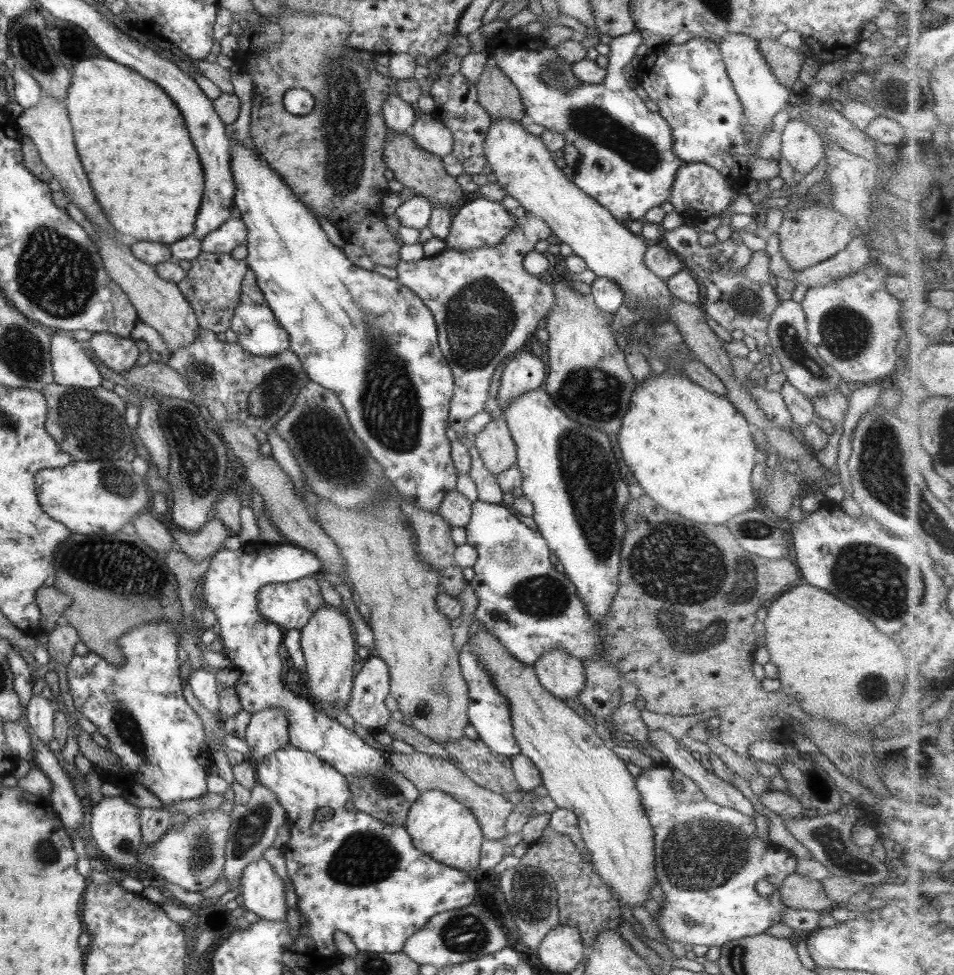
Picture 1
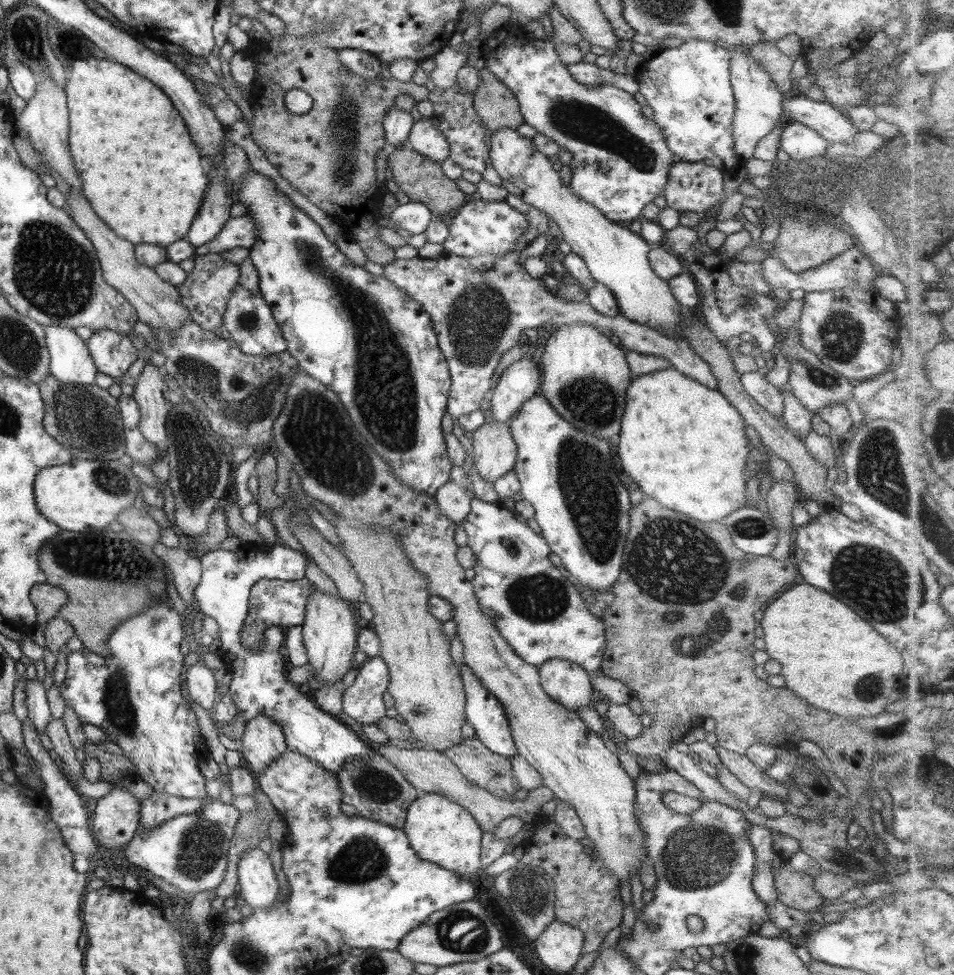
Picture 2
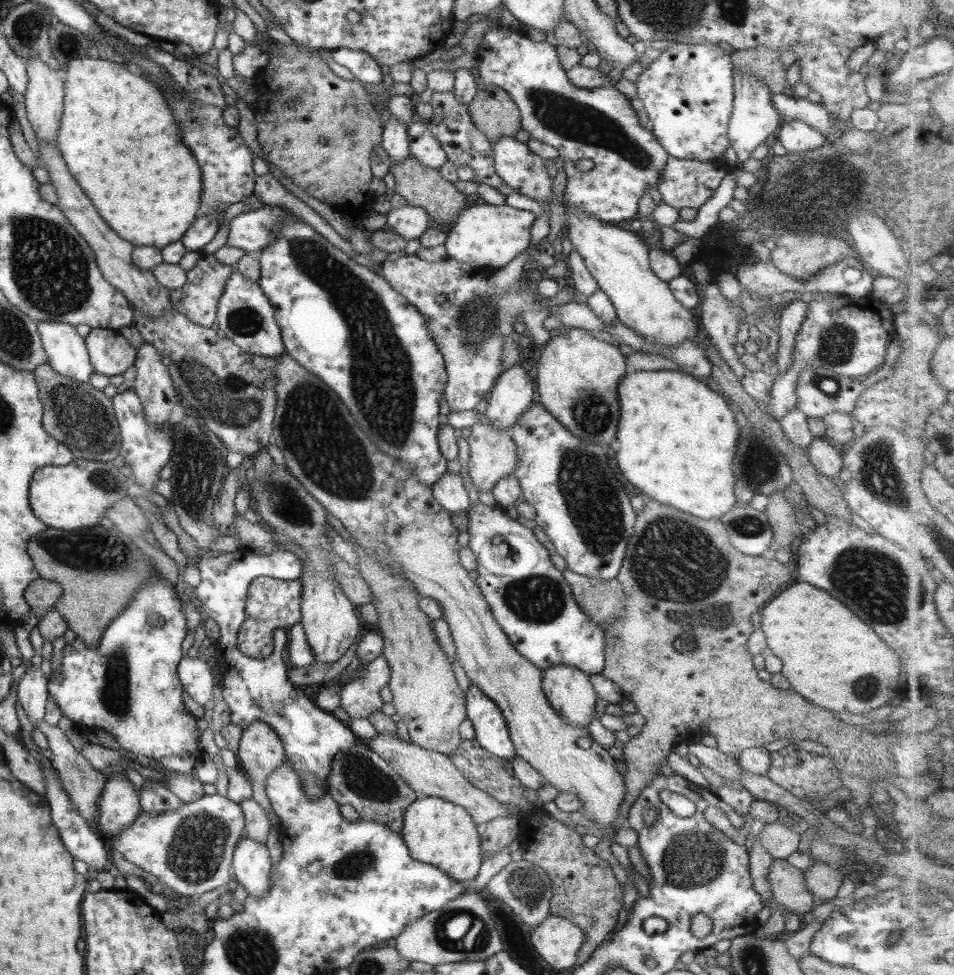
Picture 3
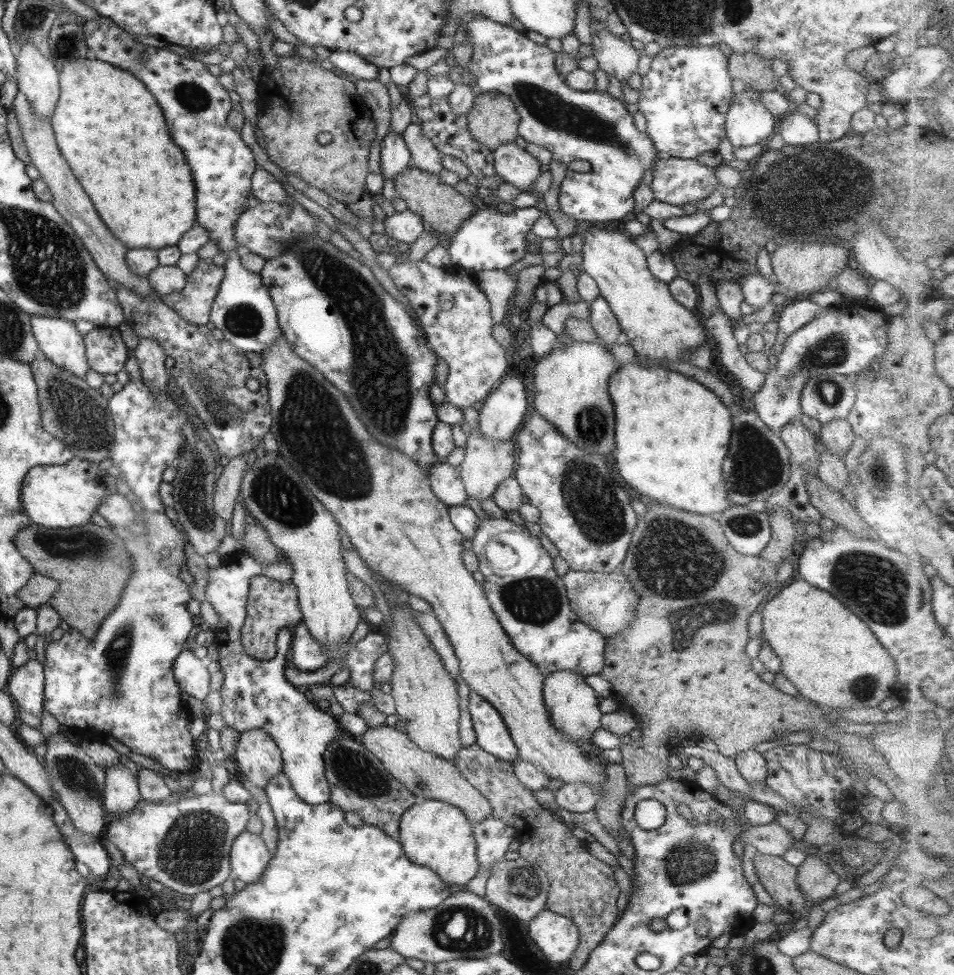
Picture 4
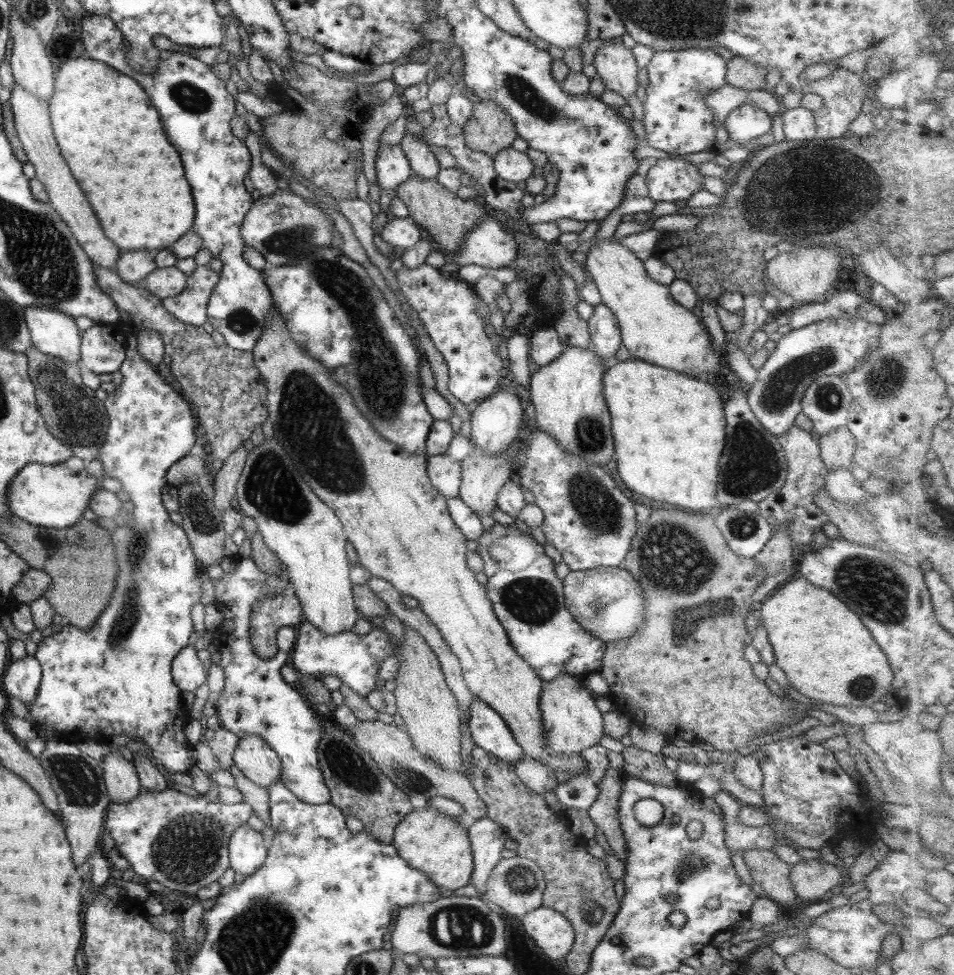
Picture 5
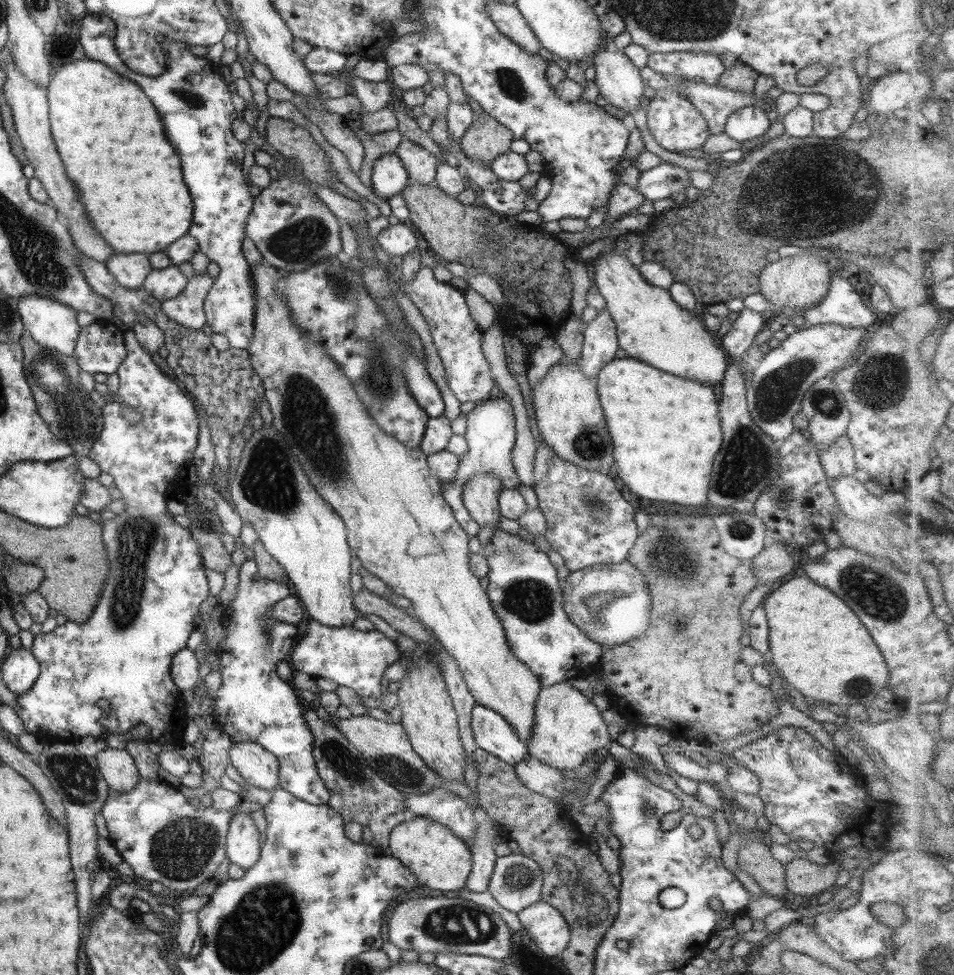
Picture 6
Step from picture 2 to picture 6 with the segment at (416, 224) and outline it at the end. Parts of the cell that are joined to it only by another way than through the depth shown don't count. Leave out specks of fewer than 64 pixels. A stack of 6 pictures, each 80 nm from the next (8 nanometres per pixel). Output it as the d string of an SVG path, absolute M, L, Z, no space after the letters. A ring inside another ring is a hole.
M403 223L388 225L379 230L377 242L381 250L385 252L387 257L400 256L405 257L407 253L416 248L414 231L409 229Z

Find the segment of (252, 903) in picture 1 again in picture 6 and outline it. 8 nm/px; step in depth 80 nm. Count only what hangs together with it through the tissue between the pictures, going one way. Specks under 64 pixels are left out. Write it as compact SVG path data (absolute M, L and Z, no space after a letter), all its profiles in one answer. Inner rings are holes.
M239 809L231 813L225 844L224 856L244 872L259 858L259 831L249 813Z

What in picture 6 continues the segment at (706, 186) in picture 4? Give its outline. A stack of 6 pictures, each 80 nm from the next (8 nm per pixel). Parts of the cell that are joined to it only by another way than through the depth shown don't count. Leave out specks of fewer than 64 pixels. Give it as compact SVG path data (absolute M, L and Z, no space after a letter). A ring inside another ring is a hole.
M661 161L659 165L640 173L635 189L647 200L661 200L675 192L683 194L689 185L691 181L687 170Z

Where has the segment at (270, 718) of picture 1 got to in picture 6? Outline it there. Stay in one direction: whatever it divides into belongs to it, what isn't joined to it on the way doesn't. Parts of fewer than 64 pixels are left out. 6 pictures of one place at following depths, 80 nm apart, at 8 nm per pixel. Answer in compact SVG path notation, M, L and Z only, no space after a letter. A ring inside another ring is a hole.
M233 743L228 748L228 757L245 784L270 791L278 786L277 759L259 744Z

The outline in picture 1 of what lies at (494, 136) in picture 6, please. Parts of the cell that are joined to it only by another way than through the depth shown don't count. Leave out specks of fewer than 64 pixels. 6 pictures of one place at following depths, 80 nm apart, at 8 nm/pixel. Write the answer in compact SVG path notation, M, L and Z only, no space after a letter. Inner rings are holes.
M487 58L485 61L475 85L477 104L491 118L491 123L501 119L515 121L515 123L526 120L519 91L496 67L492 58Z

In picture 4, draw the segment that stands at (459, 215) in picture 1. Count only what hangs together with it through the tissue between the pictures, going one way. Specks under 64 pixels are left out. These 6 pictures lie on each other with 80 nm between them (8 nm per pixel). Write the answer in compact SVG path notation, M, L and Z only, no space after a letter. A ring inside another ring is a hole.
M486 206L484 209L474 210L474 213L457 229L457 232L452 234L449 237L449 240L444 243L450 257L450 264L459 266L464 270L472 269L475 272L507 269L511 264L516 263L524 256L525 238L530 237L529 230L532 227L532 224L536 220L539 220L541 215L541 211L533 206L515 209L507 214L494 211Z

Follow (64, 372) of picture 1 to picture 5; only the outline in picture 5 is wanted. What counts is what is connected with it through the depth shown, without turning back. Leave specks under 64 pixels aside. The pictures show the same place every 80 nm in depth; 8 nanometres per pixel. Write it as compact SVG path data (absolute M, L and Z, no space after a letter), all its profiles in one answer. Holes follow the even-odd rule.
M23 307L31 345L68 363L79 363L81 331L73 317L51 307Z

